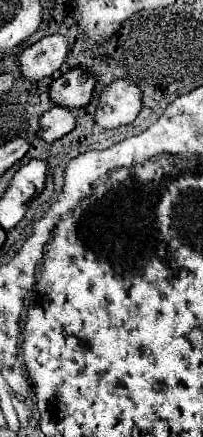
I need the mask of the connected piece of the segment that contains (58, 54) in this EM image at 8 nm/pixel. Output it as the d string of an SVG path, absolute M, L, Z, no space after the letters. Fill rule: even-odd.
M61 34L41 38L39 42L27 46L19 54L17 62L19 62L21 76L29 82L37 82L45 76L53 76L55 72L59 72L61 64L65 62L67 50L69 44Z

